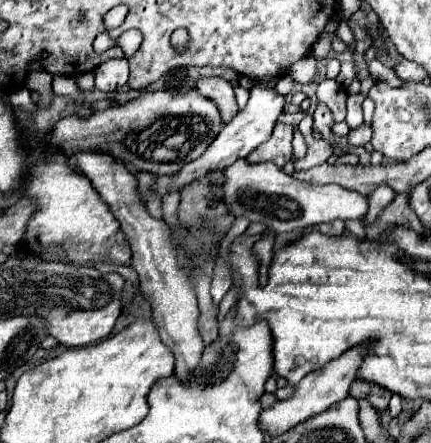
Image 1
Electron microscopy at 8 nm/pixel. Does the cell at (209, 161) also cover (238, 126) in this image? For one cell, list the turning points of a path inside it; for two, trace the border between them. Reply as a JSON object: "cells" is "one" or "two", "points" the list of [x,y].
{"cells":"one","points":[[222,141]]}

